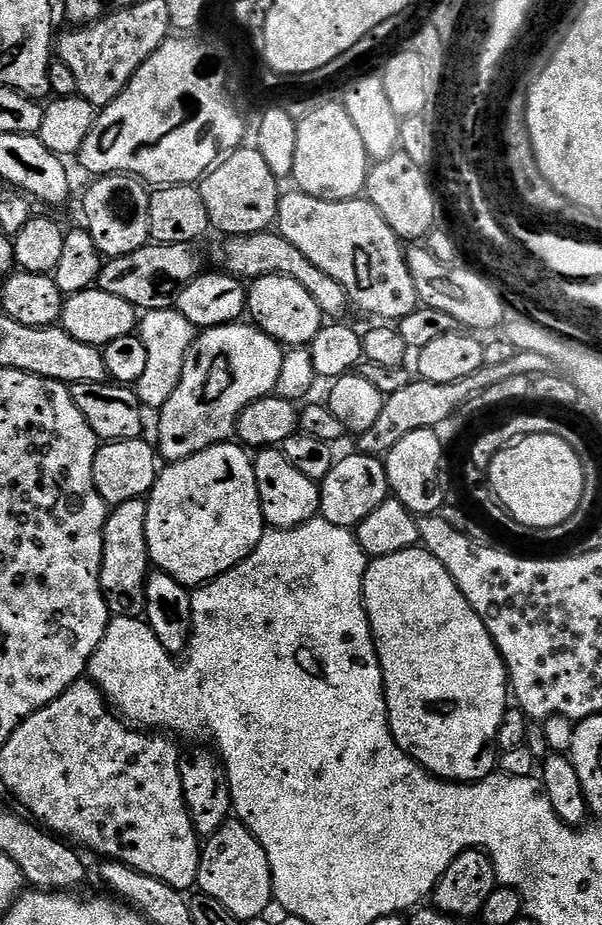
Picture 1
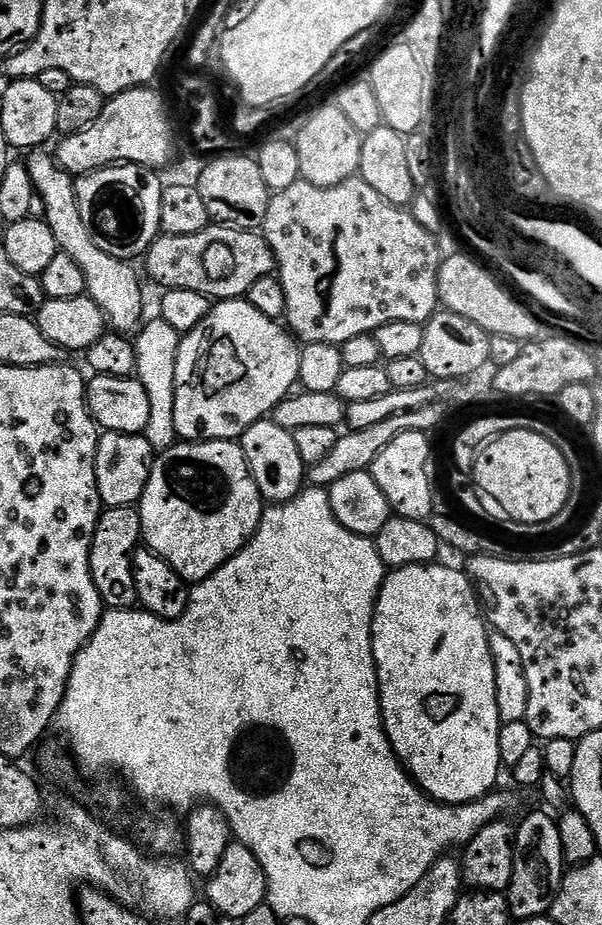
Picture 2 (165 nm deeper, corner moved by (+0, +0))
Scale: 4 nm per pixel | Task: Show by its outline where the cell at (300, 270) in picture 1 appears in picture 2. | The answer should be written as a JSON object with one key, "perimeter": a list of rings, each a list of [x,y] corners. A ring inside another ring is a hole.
{"perimeter":[[[209,226],[198,234],[161,234],[148,248],[147,260],[148,272],[161,284],[161,289],[194,290],[216,302],[247,297],[258,278],[277,271],[274,254],[259,231],[223,226]]]}

